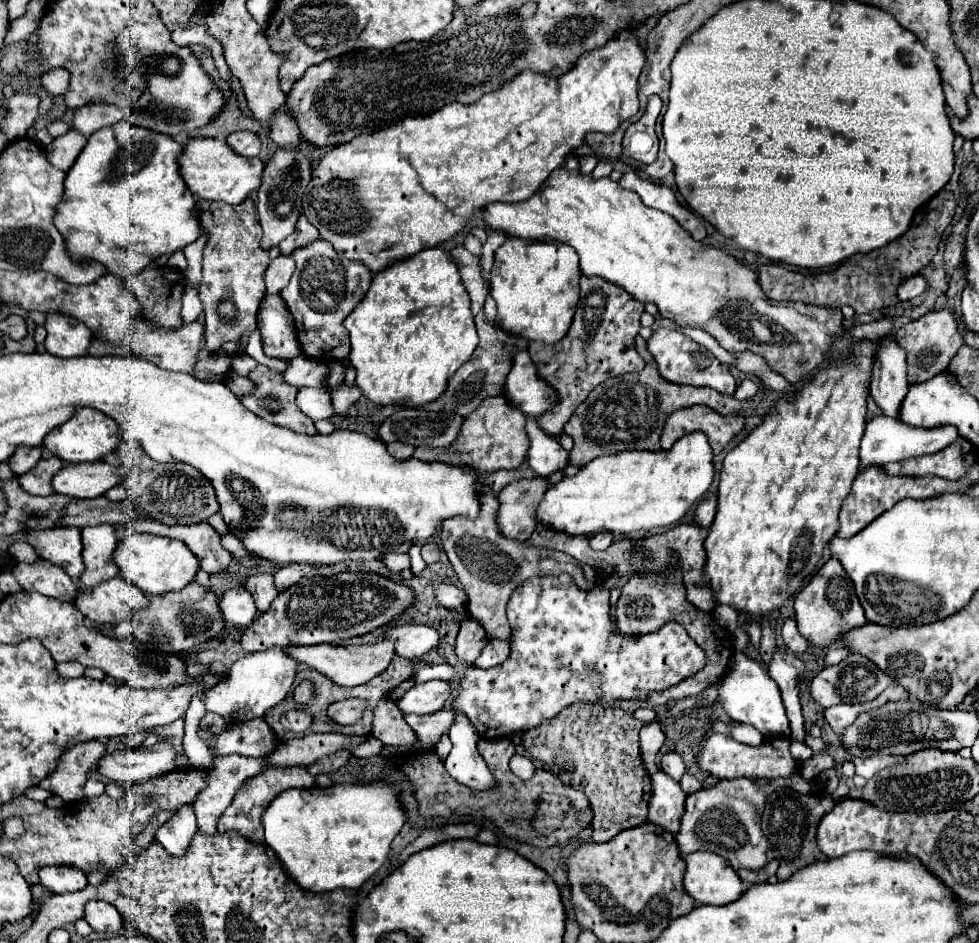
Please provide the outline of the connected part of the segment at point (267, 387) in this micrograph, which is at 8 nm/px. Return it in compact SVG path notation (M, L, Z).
M258 365L254 371L250 371L248 377L250 377L250 379L256 383L256 387L258 387L258 389L254 391L254 395L242 399L242 405L244 405L248 411L252 411L254 415L266 419L266 421L272 423L272 425L286 427L286 429L296 431L296 433L306 433L306 435L316 435L316 433L318 433L316 427L314 427L314 421L312 421L310 417L306 417L306 415L298 409L298 405L296 405L296 393L298 393L298 389L294 389L292 385L288 385L288 383L282 379L282 375L280 375L278 371L272 371L272 369L268 369L268 367Z

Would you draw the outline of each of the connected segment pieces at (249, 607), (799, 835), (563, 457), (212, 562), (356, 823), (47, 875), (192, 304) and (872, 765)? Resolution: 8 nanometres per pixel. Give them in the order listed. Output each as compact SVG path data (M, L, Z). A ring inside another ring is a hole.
M244 587L228 589L220 599L222 619L236 627L248 627L254 621L256 605L252 595Z
M778 789L766 797L764 813L762 813L762 831L768 837L768 841L772 843L772 847L778 847L778 849L774 849L774 857L780 861L780 869L776 873L776 877L780 881L784 881L788 875L794 875L794 871L798 871L818 859L826 859L820 853L820 849L816 847L816 827L818 827L818 821L834 805L836 805L836 801L824 791L802 795L798 791Z
M528 419L526 431L530 435L530 449L528 449L528 465L538 475L552 475L558 469L564 469L568 465L568 451L562 449L562 445L550 437L542 435L542 429L534 419Z
M140 519L132 527L134 531L140 531L140 533L156 533L156 535L164 535L164 537L186 543L202 559L202 569L206 573L226 571L228 565L232 563L232 553L222 547L220 533L208 523L196 523L186 527L166 527L162 523Z
M334 783L328 789L284 791L262 815L266 845L274 849L286 873L306 891L360 889L384 865L390 843L406 821L398 803L398 791L390 783Z
M42 867L40 869L40 885L52 893L64 895L74 893L86 887L86 875L76 867Z
M186 281L184 285L184 297L182 297L182 321L184 323L190 323L190 321L196 321L202 313L202 303L200 303L200 297L198 297L198 289Z
M850 755L850 761L856 765L856 775L860 775L864 779L870 779L878 771L882 771L884 767L892 767L892 765L904 763L906 757L904 755L872 755L872 757L864 759L864 757Z

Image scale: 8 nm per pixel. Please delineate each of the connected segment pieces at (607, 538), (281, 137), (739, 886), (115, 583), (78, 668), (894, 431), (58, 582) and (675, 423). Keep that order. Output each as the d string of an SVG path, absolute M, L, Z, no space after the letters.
M596 533L596 535L592 535L592 537L588 539L590 547L596 549L596 551L604 551L604 549L608 549L612 541L614 541L614 535L612 535L612 533Z
M282 105L278 109L278 113L276 113L274 121L272 121L270 139L278 147L300 147L300 143L302 143L296 123L292 123L292 119L286 115L286 105Z
M710 851L690 853L684 861L686 891L702 905L728 905L740 899L746 891L744 881L726 863L726 859Z
M116 575L114 579L98 583L90 591L78 591L72 603L92 623L114 625L118 621L130 621L132 613L148 601L138 587L128 579L122 579L122 575Z
M70 661L70 663L58 663L58 665L56 665L56 671L58 671L58 675L64 677L64 679L84 677L84 667L82 667L80 663L74 663L74 661Z
M884 415L874 417L872 421L866 423L866 431L862 437L862 447L860 447L860 463L862 467L868 467L868 465L886 465L890 461L904 461L904 459L920 457L920 455L932 455L946 449L958 437L958 429L954 425L942 425L934 429L914 429L898 419L890 419Z
M38 557L34 563L16 563L14 577L24 591L38 591L60 601L70 601L76 595L76 583L62 571L62 567Z
M706 405L678 409L668 417L668 421L664 425L662 449L670 449L674 445L674 441L678 441L686 433L706 431L708 441L714 447L714 453L720 453L744 429L744 423L746 421L742 415L724 417Z

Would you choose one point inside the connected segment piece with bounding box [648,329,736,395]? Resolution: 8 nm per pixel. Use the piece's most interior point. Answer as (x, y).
(680, 360)

